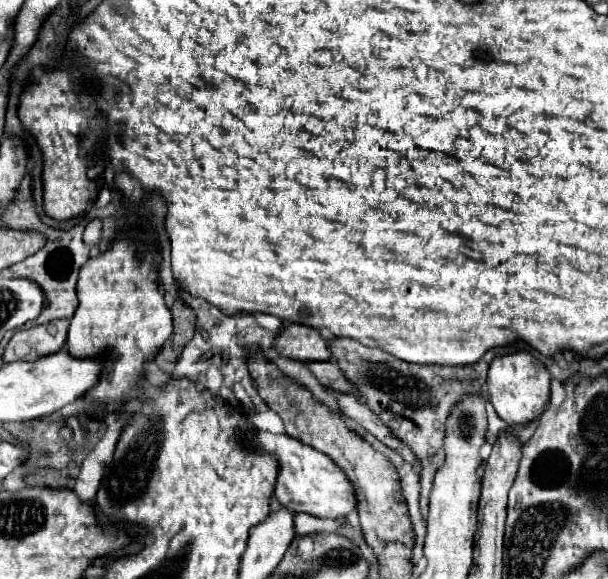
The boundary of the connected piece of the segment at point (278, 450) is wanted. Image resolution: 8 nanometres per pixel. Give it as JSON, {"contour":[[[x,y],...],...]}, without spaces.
{"contour":[[[258,430],[254,438],[246,440],[248,446],[260,448],[264,452],[274,452],[280,460],[280,472],[276,480],[274,498],[292,512],[310,514],[316,518],[342,520],[356,510],[356,492],[344,470],[330,460],[330,456],[316,452],[312,446],[302,444],[300,440],[286,434],[270,434]]]}

